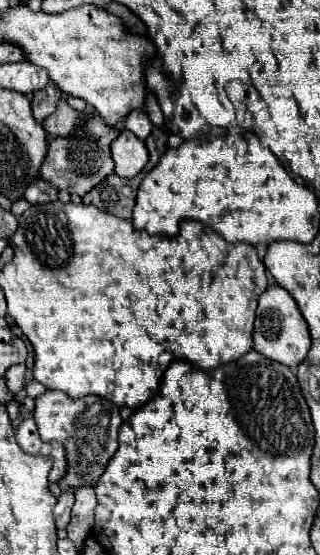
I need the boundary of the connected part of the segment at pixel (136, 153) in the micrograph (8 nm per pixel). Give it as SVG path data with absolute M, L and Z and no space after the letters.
M125 128L121 130L119 138L111 144L111 154L115 160L115 174L121 178L137 176L147 164L145 142Z

